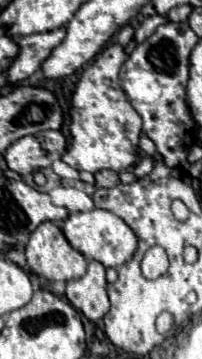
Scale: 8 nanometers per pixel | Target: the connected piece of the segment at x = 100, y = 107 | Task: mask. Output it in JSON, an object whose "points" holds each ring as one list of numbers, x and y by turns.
{"points":[[110,43,84,69,76,85,76,91,72,95,72,109,70,109,72,143,64,153,62,161,66,161,70,167,78,171,90,171,90,173,102,169,122,171,136,165,138,161,140,155,138,135,142,129,142,119,134,111,134,107,130,105,126,93,118,83,118,71,124,61,126,61,126,53,122,45]]}

